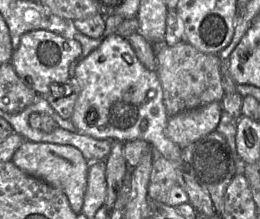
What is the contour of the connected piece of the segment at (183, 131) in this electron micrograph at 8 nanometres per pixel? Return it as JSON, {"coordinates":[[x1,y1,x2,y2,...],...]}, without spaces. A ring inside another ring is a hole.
{"coordinates":[[221,102,180,112,168,118,166,135,181,149,215,131,221,119]]}

